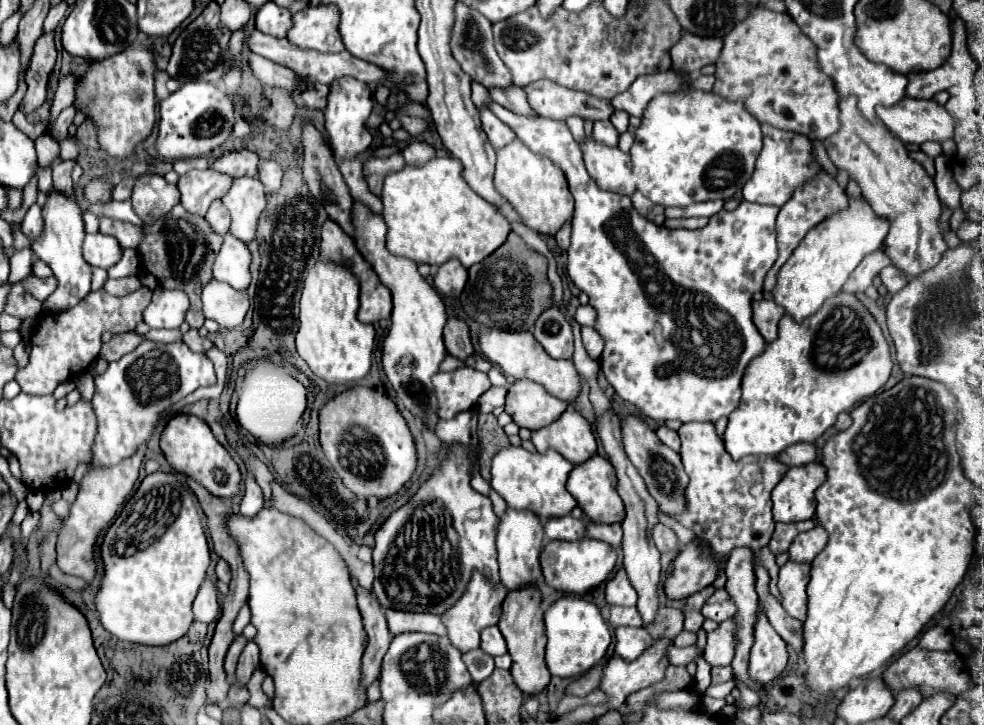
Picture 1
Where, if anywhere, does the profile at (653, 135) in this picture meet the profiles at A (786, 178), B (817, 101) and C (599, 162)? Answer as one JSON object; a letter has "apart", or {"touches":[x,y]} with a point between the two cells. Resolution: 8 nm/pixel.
{"A":{"touches":[757,156]},"B":{"touches":[737,101]},"C":{"touches":[631,171]}}

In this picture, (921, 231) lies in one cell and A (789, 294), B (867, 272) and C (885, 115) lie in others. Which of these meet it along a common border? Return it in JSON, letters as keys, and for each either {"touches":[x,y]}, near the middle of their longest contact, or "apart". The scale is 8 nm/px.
{"A":{"touches":[879,217]},"B":{"touches":[886,255]},"C":{"touches":[892,132]}}

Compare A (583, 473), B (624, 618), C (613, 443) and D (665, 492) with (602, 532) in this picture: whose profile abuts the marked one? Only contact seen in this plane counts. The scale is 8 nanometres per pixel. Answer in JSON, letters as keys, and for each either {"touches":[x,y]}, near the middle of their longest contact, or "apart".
{"A":{"touches":[602,523]},"B":"apart","C":{"touches":[622,534]},"D":"apart"}

